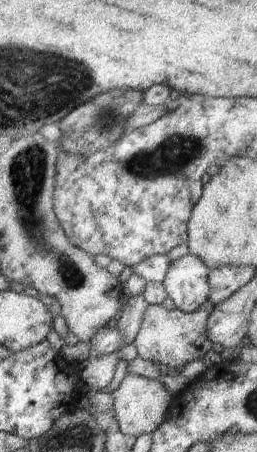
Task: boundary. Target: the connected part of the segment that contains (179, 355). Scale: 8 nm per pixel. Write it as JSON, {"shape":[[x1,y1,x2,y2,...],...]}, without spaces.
{"shape":[[210,300,192,313,184,313,178,308,169,310,162,305,148,305,136,339,133,341,138,357,175,368,203,358,213,345,212,340,208,339,206,329,206,319,210,317,212,309,213,303]]}

